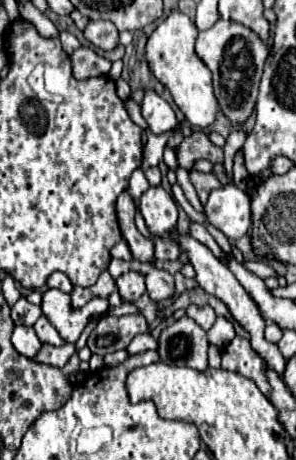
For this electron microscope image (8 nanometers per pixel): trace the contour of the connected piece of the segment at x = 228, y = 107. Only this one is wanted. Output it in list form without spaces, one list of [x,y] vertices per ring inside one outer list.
[[[219,19],[211,29],[201,31],[197,37],[195,51],[199,59],[213,73],[213,87],[219,107],[233,123],[243,123],[257,103],[259,81],[263,75],[263,63],[267,59],[267,45],[245,25]]]

